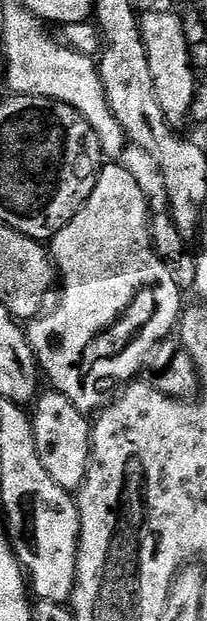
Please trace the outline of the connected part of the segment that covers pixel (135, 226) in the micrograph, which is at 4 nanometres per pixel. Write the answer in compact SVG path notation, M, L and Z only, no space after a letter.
M116 161L100 168L94 193L90 193L70 225L50 240L50 254L62 284L60 304L27 324L28 343L36 354L39 370L43 374L45 371L52 382L49 383L51 390L65 395L79 411L96 413L106 403L104 383L127 385L133 382L139 376L136 374L145 370L153 351L177 330L182 314L182 288L152 248L147 196L126 167Z

